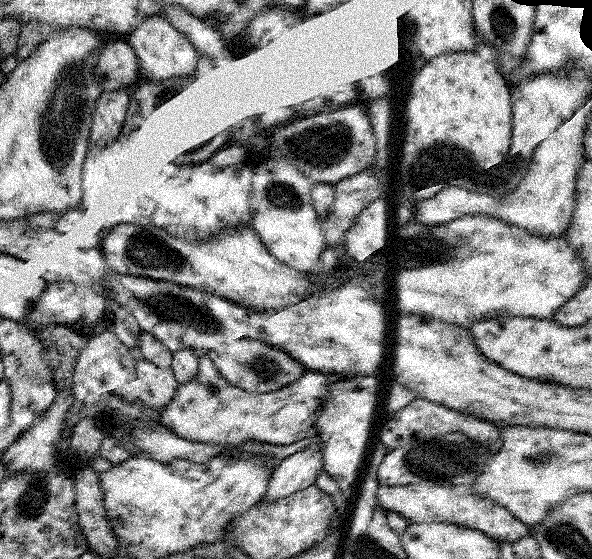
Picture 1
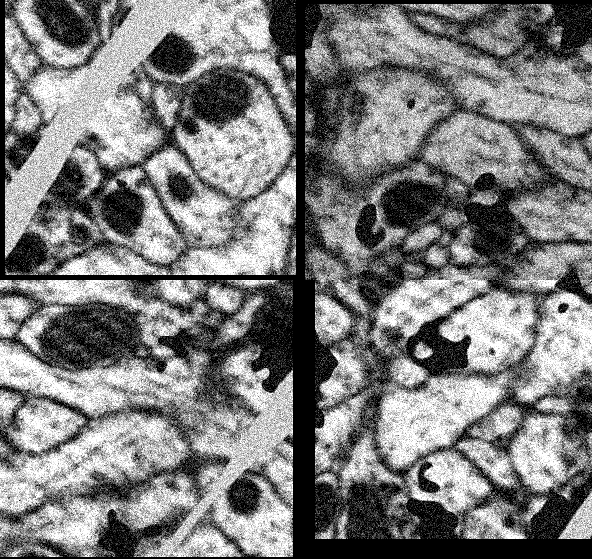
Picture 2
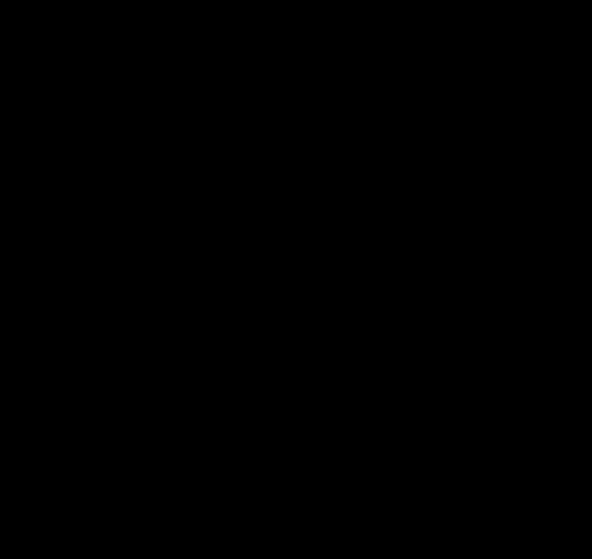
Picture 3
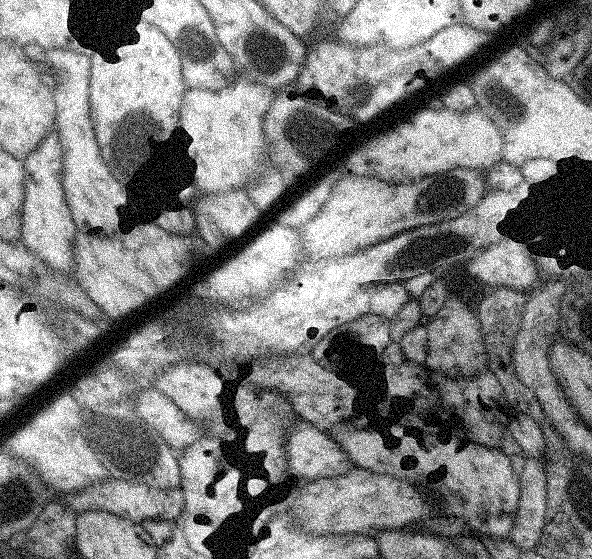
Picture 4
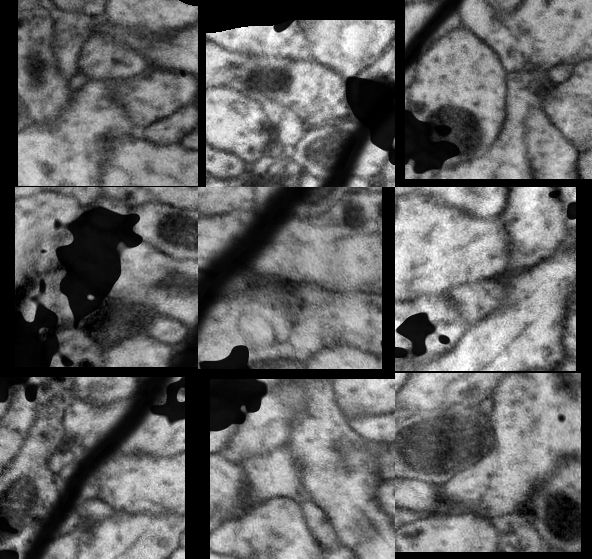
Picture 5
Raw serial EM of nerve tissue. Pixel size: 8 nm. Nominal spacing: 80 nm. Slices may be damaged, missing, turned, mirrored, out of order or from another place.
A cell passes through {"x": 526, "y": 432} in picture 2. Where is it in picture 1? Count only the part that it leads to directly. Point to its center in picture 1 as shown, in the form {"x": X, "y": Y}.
{"x": 162, "y": 51}

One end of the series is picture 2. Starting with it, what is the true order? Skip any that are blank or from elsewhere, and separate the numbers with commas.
2, 5, 4, 1

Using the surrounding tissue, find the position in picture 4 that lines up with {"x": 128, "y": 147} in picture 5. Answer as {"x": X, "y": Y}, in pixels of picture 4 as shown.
{"x": 487, "y": 110}

